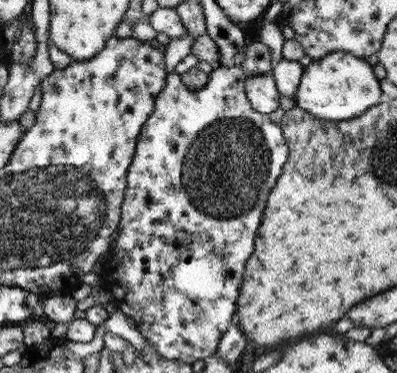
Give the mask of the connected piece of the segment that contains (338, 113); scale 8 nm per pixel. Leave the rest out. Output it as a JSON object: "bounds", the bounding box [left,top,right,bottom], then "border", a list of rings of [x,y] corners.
{"bounds":[295,51,381,121],"border":[[[338,51],[321,59],[305,61],[303,77],[295,94],[296,107],[323,120],[345,121],[361,116],[375,104],[379,105],[381,90],[371,64],[355,58],[350,52]]]}

